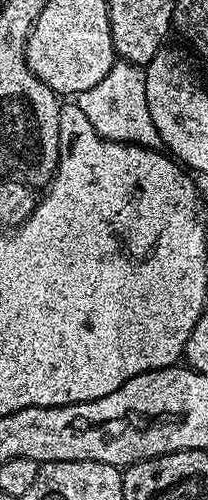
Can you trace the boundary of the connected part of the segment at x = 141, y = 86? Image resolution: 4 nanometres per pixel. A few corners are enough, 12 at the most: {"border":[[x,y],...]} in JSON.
{"border":[[122,60],[75,102],[105,140],[162,145],[146,74]]}

